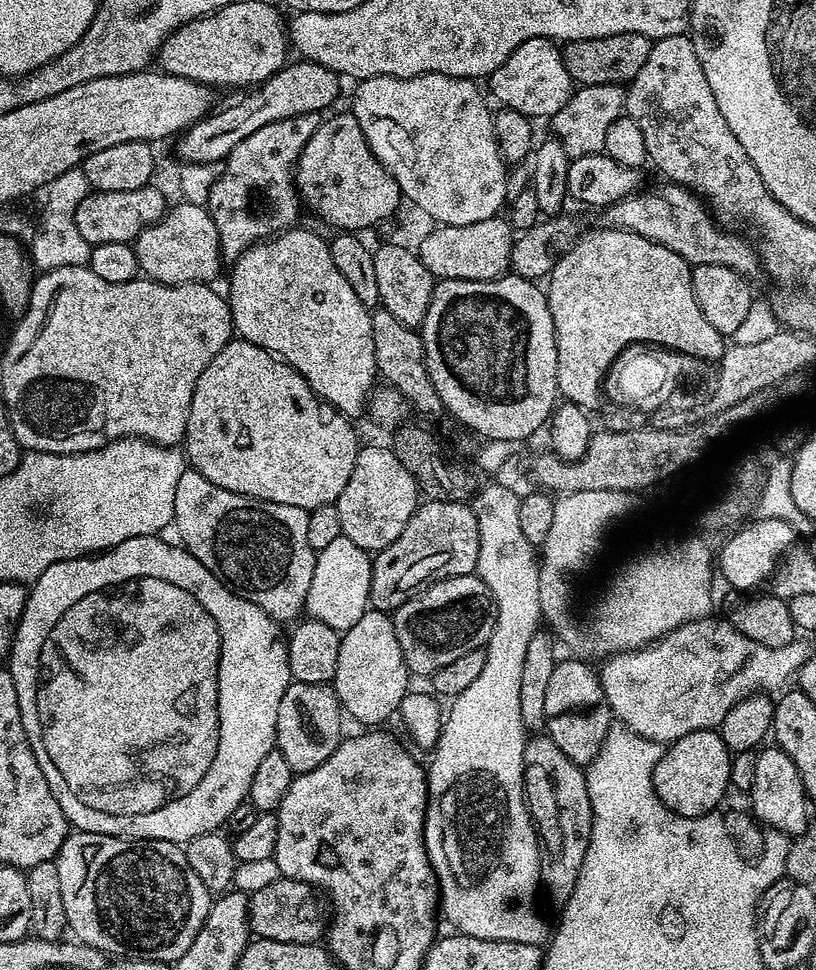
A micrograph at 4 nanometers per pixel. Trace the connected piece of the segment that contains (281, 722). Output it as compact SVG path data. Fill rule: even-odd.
M289 684L286 694L282 694L282 702L278 702L275 747L282 758L290 762L290 770L294 774L314 770L314 766L322 766L322 762L334 754L342 739L340 716L342 709L335 687L327 684Z

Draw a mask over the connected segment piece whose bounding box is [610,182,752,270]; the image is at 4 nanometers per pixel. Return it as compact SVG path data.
M668 182L665 185L665 188L660 188L657 192L645 191L611 205L611 223L617 228L625 228L627 232L637 232L658 241L662 246L674 250L692 266L728 264L737 270L745 270L744 268L751 266L751 254L738 241L731 240L715 228L713 217L702 203L701 197L689 189L681 188L678 184Z

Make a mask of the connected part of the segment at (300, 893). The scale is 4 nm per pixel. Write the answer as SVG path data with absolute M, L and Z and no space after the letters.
M275 878L248 896L248 926L253 937L287 944L313 944L320 932L317 893L300 880Z

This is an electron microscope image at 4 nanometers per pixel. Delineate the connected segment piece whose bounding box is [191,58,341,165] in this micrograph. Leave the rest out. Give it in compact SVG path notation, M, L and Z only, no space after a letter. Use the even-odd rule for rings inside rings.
M300 58L295 62L297 64L289 63L281 68L270 82L259 89L260 101L257 104L236 104L233 108L218 113L216 117L213 115L192 125L195 132L208 132L208 164L219 165L227 160L234 146L242 142L242 138L254 134L254 130L270 122L278 122L291 116L305 116L311 112L320 114L323 113L323 108L328 108L335 102L336 95L340 92L341 77L326 66L315 64L313 60Z

